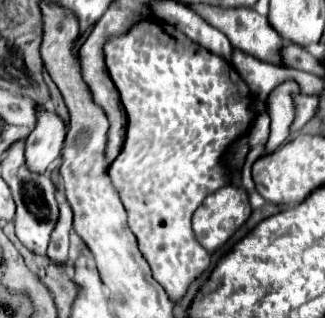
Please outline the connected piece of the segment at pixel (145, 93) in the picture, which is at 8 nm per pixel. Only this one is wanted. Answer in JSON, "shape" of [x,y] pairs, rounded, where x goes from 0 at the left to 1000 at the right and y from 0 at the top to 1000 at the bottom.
{"shape":[[[437,60],[388,104],[326,123],[314,160],[332,236],[369,292],[369,324],[394,374],[388,443],[338,519],[338,557],[388,651],[394,714],[418,739],[474,877],[535,947],[646,833],[646,802],[597,745],[585,689],[634,613],[708,582],[708,531],[683,513],[683,494],[720,443],[763,418],[788,349],[757,261],[695,186],[646,167],[572,110],[529,116],[498,85],[517,79],[480,60]]]}

